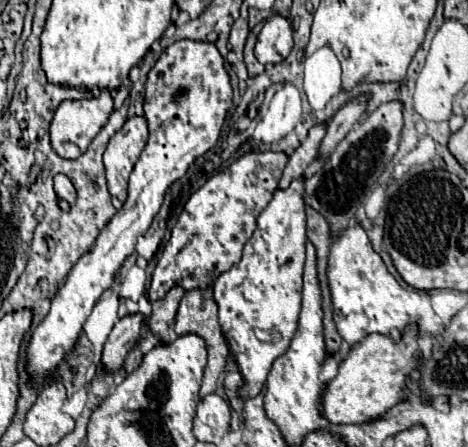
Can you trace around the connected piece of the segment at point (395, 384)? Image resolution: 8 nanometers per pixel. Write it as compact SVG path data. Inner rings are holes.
M408 327L398 343L384 335L368 335L354 345L338 367L338 375L326 383L322 415L334 425L360 425L374 421L404 397L404 379L416 369L416 327Z

